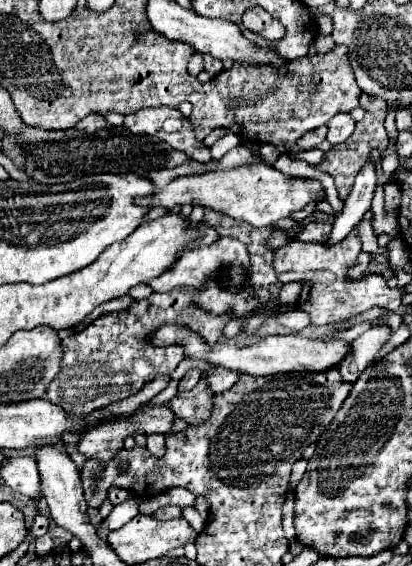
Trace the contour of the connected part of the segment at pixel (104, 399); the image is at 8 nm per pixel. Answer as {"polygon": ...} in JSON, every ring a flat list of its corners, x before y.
{"polygon":[[181,286,165,294,153,292,149,298,133,302,127,310,103,314,85,330,63,338,61,370,47,386,47,400,61,406,67,414,85,416,95,408,137,394,155,376,171,376,185,354,181,346,151,346,151,334,165,324,189,326,213,346,229,322,229,316,213,316,199,310,193,302,195,294,197,288,191,286]]}

